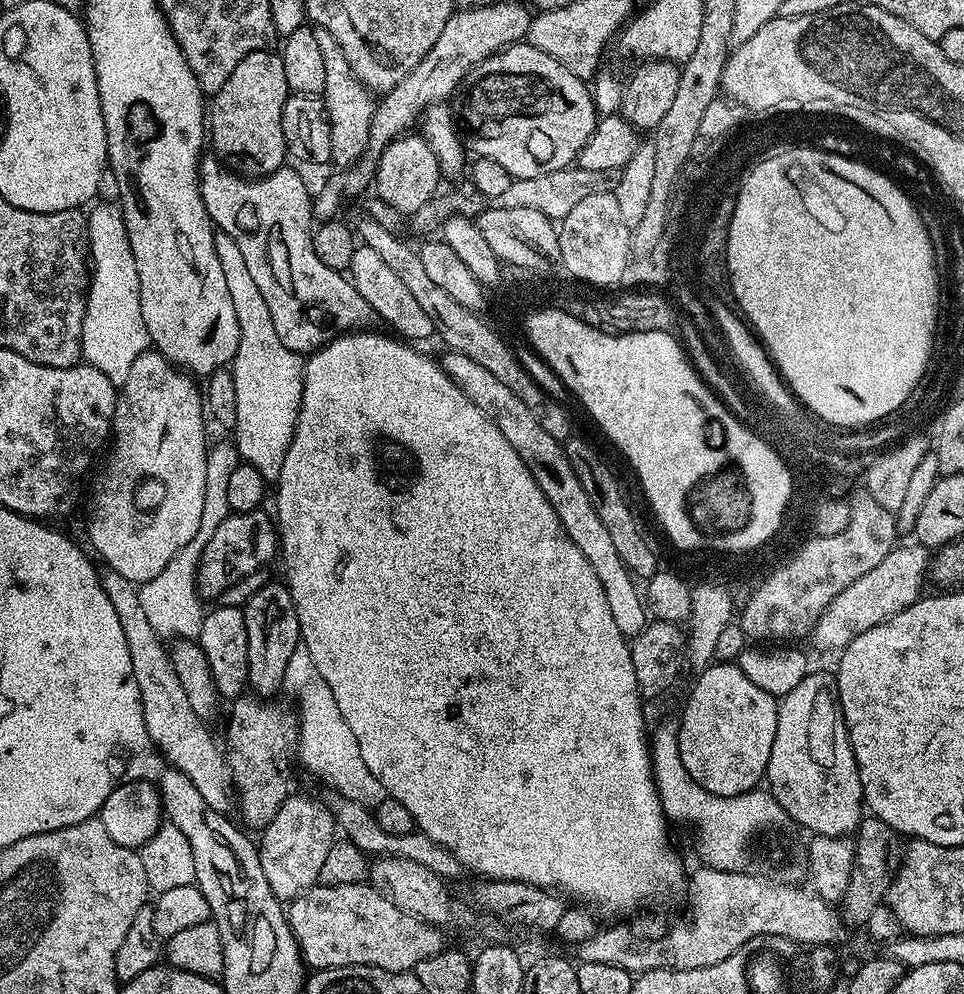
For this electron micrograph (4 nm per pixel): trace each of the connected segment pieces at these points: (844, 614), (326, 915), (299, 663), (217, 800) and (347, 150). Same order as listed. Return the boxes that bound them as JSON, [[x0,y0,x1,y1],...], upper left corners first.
[[810,544,930,650],[286,882,446,972],[283,647,389,809],[103,570,234,813],[315,28,376,166]]

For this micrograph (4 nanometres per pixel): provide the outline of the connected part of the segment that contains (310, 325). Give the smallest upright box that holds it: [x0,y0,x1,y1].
[200,154,377,354]

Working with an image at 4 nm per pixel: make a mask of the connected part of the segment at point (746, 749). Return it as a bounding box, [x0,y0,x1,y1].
[678,662,778,796]

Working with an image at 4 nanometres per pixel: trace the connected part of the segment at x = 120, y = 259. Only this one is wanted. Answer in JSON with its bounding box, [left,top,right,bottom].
[82,203,149,386]

